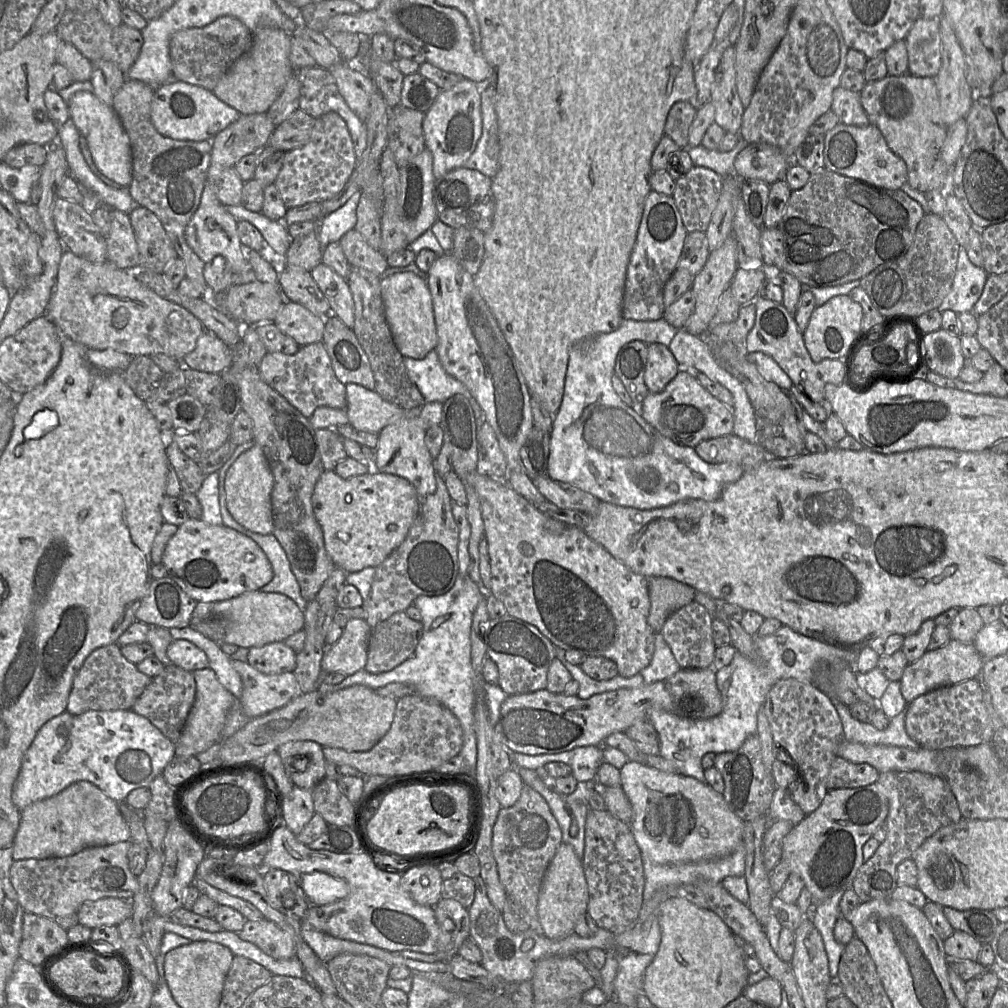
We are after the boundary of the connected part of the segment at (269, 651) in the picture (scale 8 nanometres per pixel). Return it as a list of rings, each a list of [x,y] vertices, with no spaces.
[[[284,641],[249,648],[247,662],[258,671],[266,674],[279,674],[293,671],[297,653]]]

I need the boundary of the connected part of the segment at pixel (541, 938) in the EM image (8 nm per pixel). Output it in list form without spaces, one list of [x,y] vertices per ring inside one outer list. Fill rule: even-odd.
[[[480,876],[473,878],[475,883],[475,898],[468,908],[470,924],[469,936],[476,943],[482,954],[480,965],[489,973],[498,977],[504,983],[520,983],[529,981],[533,976],[535,964],[550,956],[574,956],[577,952],[587,952],[591,948],[610,950],[614,933],[597,927],[590,937],[580,937],[574,932],[563,939],[550,939],[544,934],[536,934],[532,930],[521,933],[512,933],[505,925],[502,912],[490,902],[486,886]]]

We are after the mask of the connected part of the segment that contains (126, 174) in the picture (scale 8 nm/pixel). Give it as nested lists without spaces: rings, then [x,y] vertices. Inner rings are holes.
[[[87,91],[76,92],[67,103],[70,120],[80,135],[87,140],[91,156],[97,166],[96,175],[113,188],[128,188],[132,181],[132,152],[129,136],[116,112],[111,106],[106,105],[93,93]]]

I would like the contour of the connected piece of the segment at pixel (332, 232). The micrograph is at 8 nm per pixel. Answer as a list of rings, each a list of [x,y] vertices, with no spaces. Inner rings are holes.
[[[357,191],[344,205],[321,218],[318,229],[321,252],[329,243],[339,242],[347,231],[355,229],[356,209],[361,193],[361,191]]]

